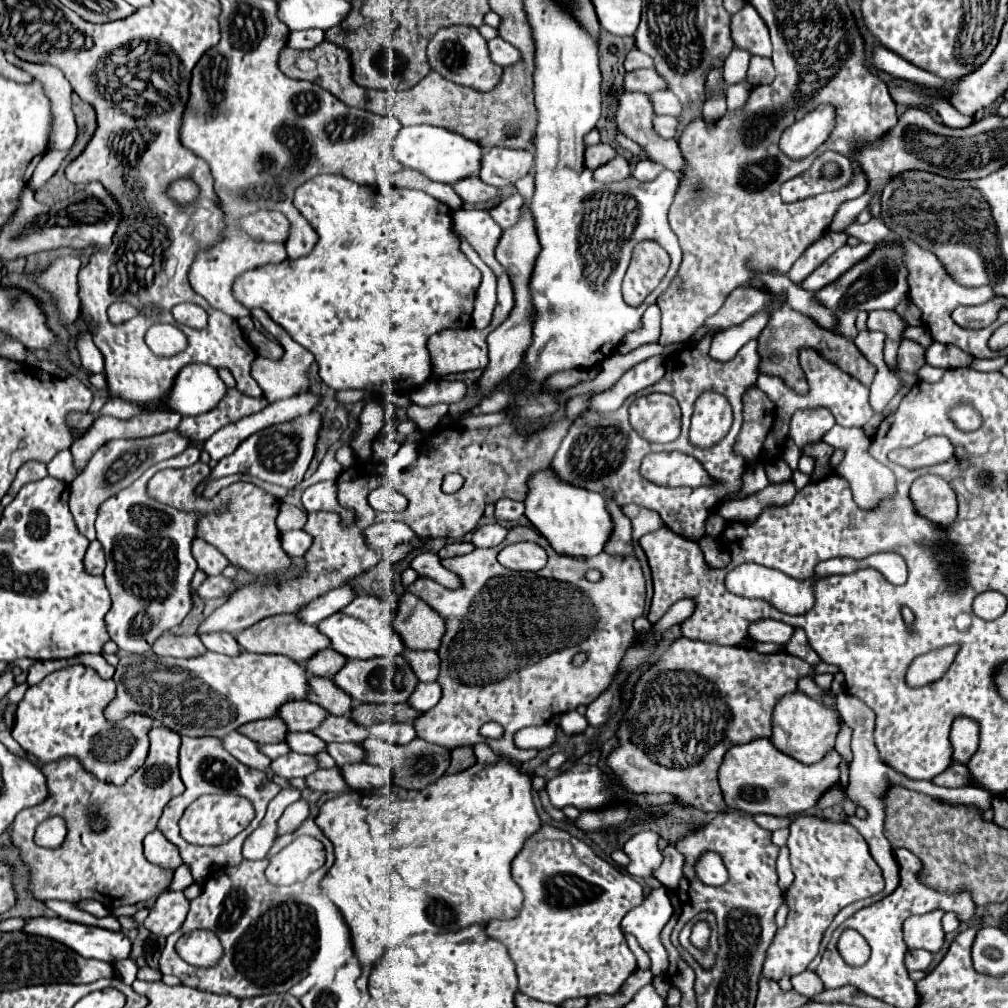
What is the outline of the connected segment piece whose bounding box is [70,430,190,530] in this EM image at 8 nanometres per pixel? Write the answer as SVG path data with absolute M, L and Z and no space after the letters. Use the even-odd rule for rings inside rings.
M168 430L150 438L146 436L146 438L134 438L134 440L110 440L104 446L100 446L90 458L88 466L82 470L82 474L70 484L70 512L74 516L74 522L78 522L78 530L94 530L94 520L104 500L108 500L122 488L130 486L150 466L162 460L168 460L172 456L178 456L188 446L190 446L190 440L182 436L178 430Z

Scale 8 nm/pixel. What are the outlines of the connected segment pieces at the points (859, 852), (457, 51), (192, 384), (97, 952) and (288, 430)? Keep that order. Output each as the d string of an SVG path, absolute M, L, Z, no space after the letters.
M798 816L790 824L788 836L790 864L794 882L786 890L786 904L790 908L786 926L778 930L764 962L762 976L780 980L784 974L800 974L818 954L824 930L844 906L872 896L882 890L882 870L864 848L862 836L852 824L834 824L812 816Z
M468 26L440 28L440 32L436 32L436 36L428 44L428 60L432 70L436 70L446 80L462 84L462 86L470 86L480 92L488 92L496 88L504 70L502 66L492 62L482 34L476 28L468 28Z
M188 364L176 376L176 388L172 388L172 408L186 416L198 416L216 408L226 396L226 384L220 380L214 368L206 364Z
M46 916L26 918L26 924L24 924L22 932L56 940L56 942L72 948L74 952L78 952L78 954L84 956L84 958L96 958L96 960L104 960L104 962L114 962L114 960L128 958L128 956L130 956L130 950L132 950L130 940L128 940L122 932L108 932L108 930L104 930L104 928L84 926L84 924L68 922L68 920L62 920L62 918L46 918Z
M308 412L304 416L298 416L290 422L274 424L268 426L252 436L248 436L234 454L222 458L210 472L210 478L222 478L228 474L252 474L260 480L284 486L284 488L294 488L296 484L302 482L316 450L316 440L318 432L322 428L322 414L320 412Z

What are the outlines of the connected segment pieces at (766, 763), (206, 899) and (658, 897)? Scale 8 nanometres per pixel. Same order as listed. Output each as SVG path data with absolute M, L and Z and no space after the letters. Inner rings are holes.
M770 738L754 740L752 744L742 744L728 750L728 756L724 756L724 764L720 766L720 788L724 792L724 800L730 810L742 810L746 814L770 814L770 816L788 816L788 814L802 814L816 806L820 796L834 788L840 782L840 754L830 752L822 762L818 764L802 764L784 752L780 752Z
M312 818L304 820L302 826L286 836L274 840L268 856L264 860L242 860L238 866L218 868L204 882L202 894L190 902L190 912L184 926L168 936L160 958L160 972L174 974L184 986L198 990L208 990L216 994L230 994L236 998L254 998L262 994L282 994L288 992L296 982L308 976L312 962L320 956L322 964L332 962L334 966L346 964L344 960L344 940L350 940L350 930L340 914L340 910L320 896L320 880L334 864L334 846L320 832ZM308 834L324 844L326 862L322 868L312 872L304 882L292 886L274 886L266 880L264 870L268 860L278 854L294 838ZM192 930L210 930L214 932L224 948L224 954L216 966L200 968L186 964L178 952L176 942L182 934Z
M668 888L652 890L640 906L630 910L622 920L622 930L632 932L638 944L648 952L652 966L650 972L660 976L668 968L668 952L660 942L660 932L672 916L672 902Z

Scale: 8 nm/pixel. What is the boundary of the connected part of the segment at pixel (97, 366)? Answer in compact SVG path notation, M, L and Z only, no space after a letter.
M76 320L78 328L80 328L80 338L78 338L78 350L80 350L80 358L82 358L82 366L86 370L90 370L92 374L96 372L104 372L104 358L102 352L94 346L92 342L92 334L88 330L88 326L82 320Z

